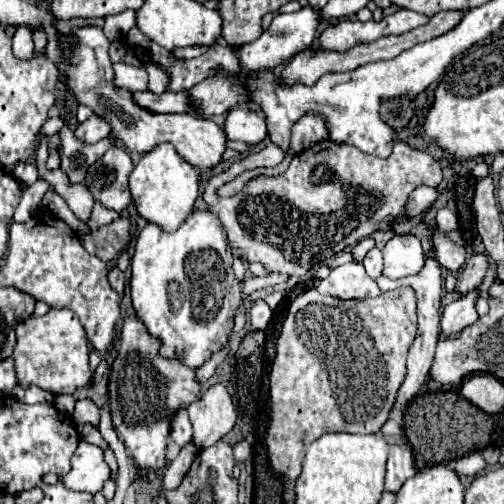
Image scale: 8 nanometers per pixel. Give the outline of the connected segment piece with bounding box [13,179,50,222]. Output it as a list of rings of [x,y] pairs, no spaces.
[[[40,179],[26,187],[22,192],[21,200],[14,212],[14,221],[25,222],[28,220],[38,208],[40,209],[42,198],[49,189],[50,185]]]

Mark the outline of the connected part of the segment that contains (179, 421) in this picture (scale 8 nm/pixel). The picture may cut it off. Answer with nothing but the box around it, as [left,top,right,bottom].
[170,408,192,446]

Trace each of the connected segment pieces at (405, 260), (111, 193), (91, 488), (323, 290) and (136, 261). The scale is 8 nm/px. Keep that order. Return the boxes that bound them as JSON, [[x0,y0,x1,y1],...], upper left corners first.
[[384,234,424,278],[84,146,132,212],[62,440,110,494],[316,262,376,298],[130,210,240,368]]

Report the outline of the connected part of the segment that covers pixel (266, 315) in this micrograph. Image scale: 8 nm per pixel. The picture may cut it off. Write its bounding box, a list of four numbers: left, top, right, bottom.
[248,300,272,330]

